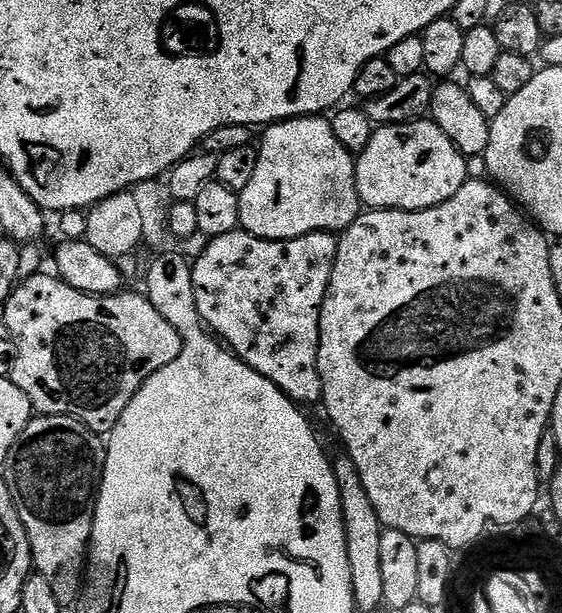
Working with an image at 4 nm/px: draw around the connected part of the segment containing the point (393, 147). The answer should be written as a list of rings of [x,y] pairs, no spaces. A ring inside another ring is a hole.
[[[428,118],[415,123],[400,123],[390,127],[378,126],[371,137],[371,145],[359,152],[355,159],[357,165],[357,192],[362,204],[369,209],[383,211],[422,211],[431,209],[459,193],[470,178],[471,172],[466,156],[450,141],[447,133],[439,129]]]

